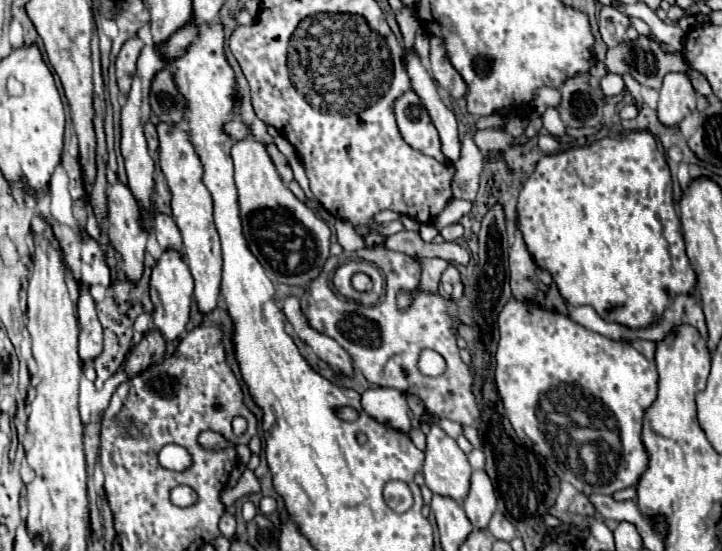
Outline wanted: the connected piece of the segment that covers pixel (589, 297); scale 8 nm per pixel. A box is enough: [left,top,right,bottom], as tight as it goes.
[516,130,696,328]

